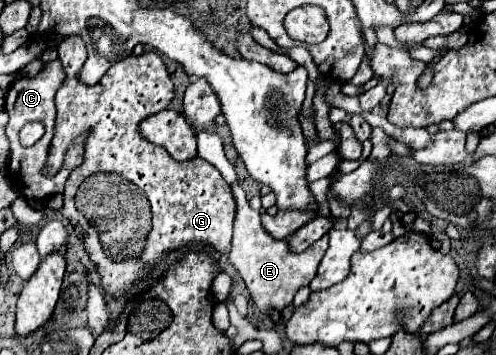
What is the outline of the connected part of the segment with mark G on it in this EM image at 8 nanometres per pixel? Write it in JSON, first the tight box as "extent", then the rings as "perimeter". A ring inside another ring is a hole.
{"extent":[43,36,235,298],"perimeter":[[[69,36],[61,40],[57,52],[67,72],[67,80],[55,96],[55,136],[43,173],[49,177],[57,174],[63,166],[63,156],[71,140],[87,130],[93,130],[89,136],[85,162],[75,168],[65,182],[61,212],[71,222],[75,232],[83,236],[85,250],[91,262],[95,262],[97,266],[103,290],[113,298],[127,294],[133,286],[149,278],[157,262],[165,260],[169,252],[185,248],[185,244],[205,244],[221,254],[227,254],[231,250],[231,234],[235,222],[235,198],[231,194],[231,186],[207,160],[193,158],[187,162],[175,162],[167,154],[167,150],[151,144],[139,130],[139,124],[145,118],[157,114],[159,110],[165,110],[173,100],[173,82],[165,70],[161,56],[155,52],[129,56],[113,64],[97,84],[87,86],[77,78],[87,60],[83,40],[79,36]],[[95,170],[111,170],[111,174],[119,174],[119,178],[135,182],[135,186],[139,186],[139,190],[147,194],[147,202],[151,202],[151,234],[147,236],[147,246],[139,256],[139,262],[135,262],[135,270],[119,270],[119,266],[103,262],[103,258],[99,258],[99,254],[103,254],[103,250],[99,250],[99,238],[95,238],[91,230],[79,228],[83,226],[83,218],[79,218],[79,210],[75,210],[75,190],[79,188],[79,182],[83,182],[87,174],[95,174]]]}

